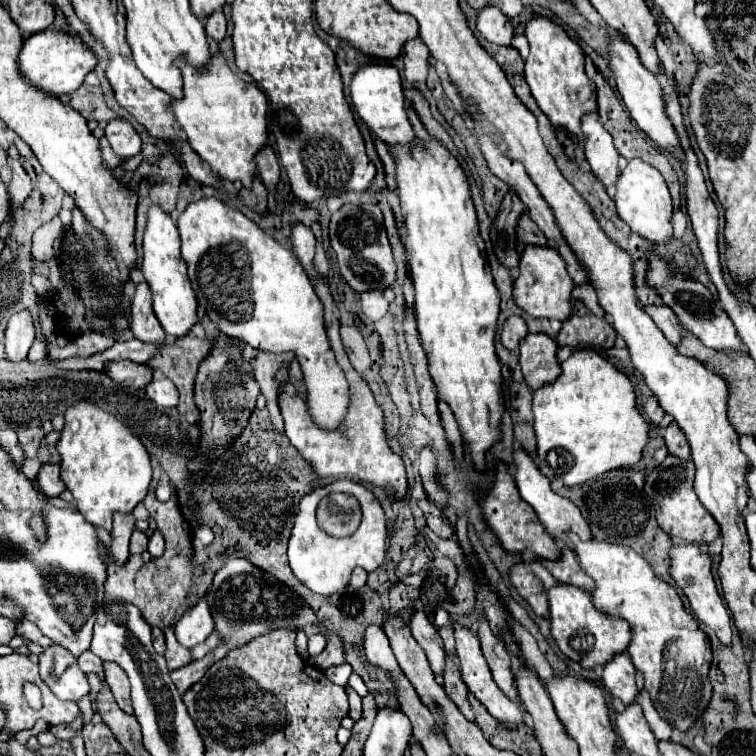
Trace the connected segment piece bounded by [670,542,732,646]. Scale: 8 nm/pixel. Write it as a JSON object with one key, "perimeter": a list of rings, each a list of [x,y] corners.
{"perimeter":[[[686,542],[686,544],[676,544],[670,550],[670,558],[672,558],[670,574],[676,580],[676,584],[682,588],[682,592],[686,594],[696,620],[702,620],[706,626],[710,626],[716,632],[718,640],[724,646],[730,646],[732,644],[730,616],[728,616],[728,610],[726,610],[722,598],[718,596],[718,590],[716,590],[716,584],[714,584],[714,578],[712,578],[712,572],[710,572],[710,564],[712,564],[710,556],[704,554],[704,552],[700,552],[698,544],[688,544]]]}

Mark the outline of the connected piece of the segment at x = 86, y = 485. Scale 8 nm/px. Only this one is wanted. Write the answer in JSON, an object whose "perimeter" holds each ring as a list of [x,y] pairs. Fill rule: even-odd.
{"perimeter":[[[80,400],[64,412],[64,428],[56,444],[62,466],[62,480],[72,492],[78,512],[92,524],[112,530],[114,512],[132,512],[148,494],[152,466],[142,442],[114,414]]]}

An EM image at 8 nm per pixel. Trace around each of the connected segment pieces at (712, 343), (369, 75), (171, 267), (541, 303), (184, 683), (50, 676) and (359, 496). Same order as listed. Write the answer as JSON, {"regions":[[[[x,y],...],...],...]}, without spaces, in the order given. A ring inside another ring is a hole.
{"regions":[[[[650,258],[650,272],[648,282],[658,290],[662,302],[674,310],[680,324],[692,332],[704,346],[718,350],[718,352],[734,352],[742,348],[742,342],[734,330],[734,324],[730,322],[728,314],[722,310],[720,302],[714,300],[712,292],[700,284],[698,280],[686,280],[680,274],[672,272],[660,258]]],[[[362,64],[350,80],[350,96],[354,102],[356,112],[368,124],[368,128],[382,138],[386,144],[410,142],[412,140],[412,126],[404,112],[404,94],[402,94],[402,80],[398,76],[396,66],[392,64]]],[[[152,204],[148,210],[148,222],[144,230],[142,240],[142,266],[140,266],[150,290],[152,290],[152,302],[154,302],[154,314],[160,320],[166,334],[172,334],[176,338],[184,336],[192,324],[198,320],[196,316],[196,296],[192,292],[188,274],[186,274],[186,262],[180,256],[180,234],[176,220],[164,212],[158,204]]],[[[526,246],[520,258],[520,276],[514,280],[514,300],[516,304],[534,318],[556,318],[560,322],[568,320],[572,314],[572,290],[574,280],[566,270],[564,258],[548,246]]],[[[244,558],[226,560],[226,564],[214,576],[210,594],[206,594],[206,602],[208,602],[208,606],[212,610],[212,618],[214,618],[214,624],[216,624],[216,634],[220,636],[222,642],[212,652],[208,652],[202,660],[190,662],[184,668],[178,668],[178,670],[170,672],[172,682],[176,684],[180,694],[184,694],[192,684],[196,684],[216,660],[224,658],[224,644],[226,644],[226,648],[244,646],[246,642],[258,638],[258,634],[266,634],[266,632],[276,630],[276,628],[304,630],[308,636],[316,634],[316,632],[322,632],[328,638],[328,646],[324,648],[322,654],[318,654],[316,658],[310,658],[308,662],[322,668],[322,670],[328,670],[330,666],[344,662],[342,640],[336,634],[326,634],[326,630],[322,630],[322,626],[318,624],[318,620],[316,620],[314,612],[308,608],[308,604],[296,592],[292,592],[290,588],[280,584],[270,574],[258,570],[256,566],[252,566]]],[[[52,644],[44,648],[40,658],[40,678],[60,700],[76,702],[90,692],[86,674],[78,668],[76,658],[62,646]]],[[[338,480],[338,482],[332,482],[332,484],[324,486],[324,488],[318,488],[314,492],[306,494],[300,500],[298,514],[294,518],[292,536],[290,536],[290,542],[288,542],[288,560],[290,560],[290,568],[292,568],[294,576],[304,586],[308,586],[308,590],[326,596],[326,594],[334,594],[334,592],[342,590],[348,584],[348,580],[350,580],[350,572],[356,566],[362,566],[366,572],[374,572],[384,562],[384,556],[386,556],[386,540],[388,540],[388,534],[386,534],[386,518],[384,518],[382,506],[376,500],[376,496],[368,488],[364,488],[362,484],[358,484],[358,482]],[[332,492],[352,494],[360,502],[362,522],[360,522],[358,530],[352,536],[348,536],[348,538],[328,536],[316,524],[316,506],[318,506],[318,502],[326,494],[332,494]]]]}

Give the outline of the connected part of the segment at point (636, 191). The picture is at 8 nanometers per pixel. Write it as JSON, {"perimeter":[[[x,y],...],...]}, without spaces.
{"perimeter":[[[632,158],[616,180],[614,202],[618,216],[630,226],[630,230],[640,234],[642,238],[654,244],[662,244],[672,238],[672,226],[670,226],[672,198],[662,174],[654,170],[654,166],[642,162],[640,158]]]}

